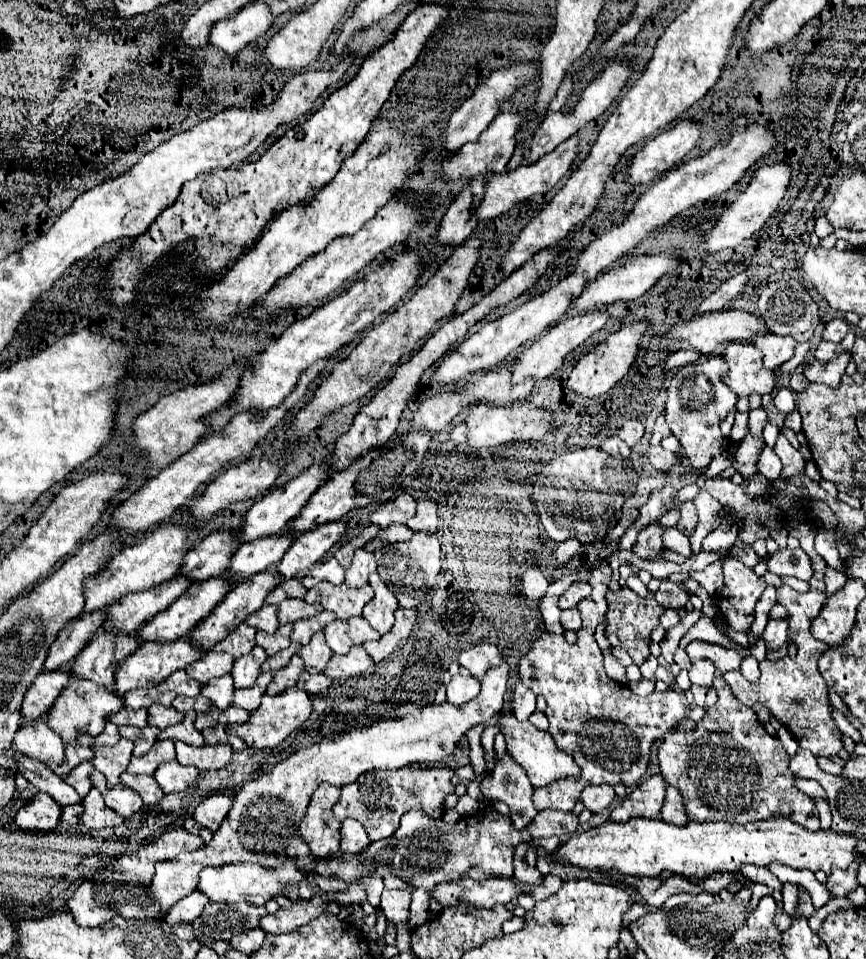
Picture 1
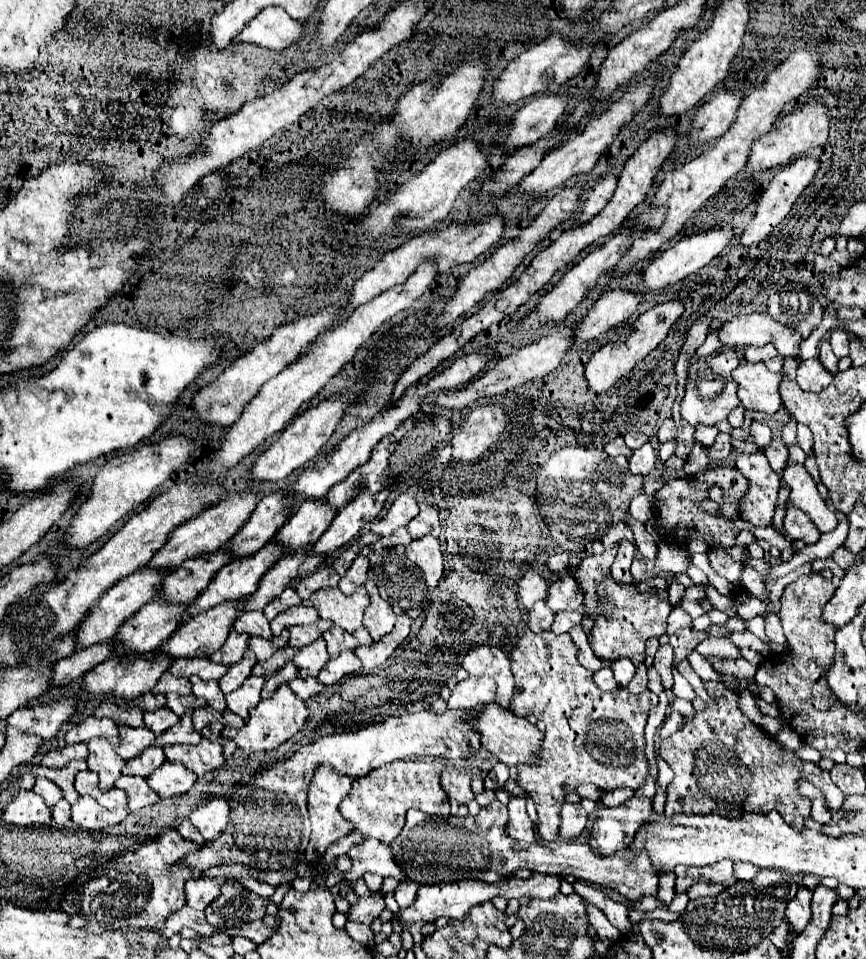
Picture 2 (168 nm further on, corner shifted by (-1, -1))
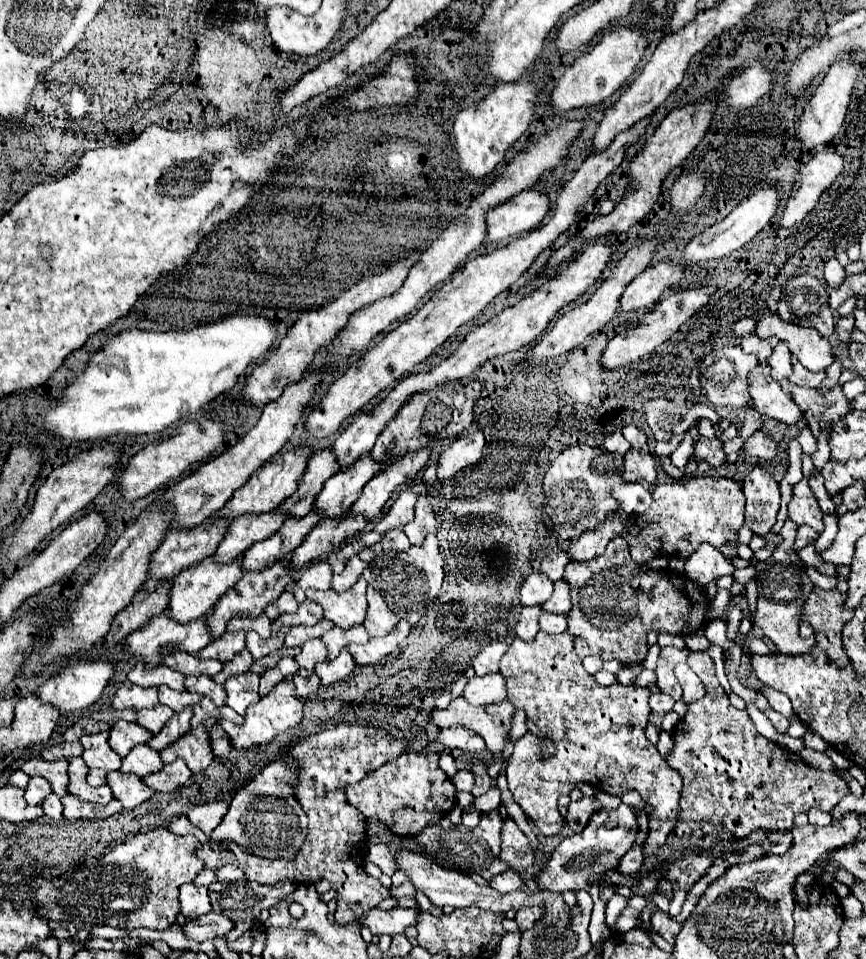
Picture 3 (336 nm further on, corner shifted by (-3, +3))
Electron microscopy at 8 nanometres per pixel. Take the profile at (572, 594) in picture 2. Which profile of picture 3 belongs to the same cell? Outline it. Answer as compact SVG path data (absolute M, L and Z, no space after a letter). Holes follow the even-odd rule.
M559 579L555 581L555 589L553 589L553 595L549 601L545 601L543 605L543 611L549 611L549 613L569 613L571 609L571 587L565 579Z

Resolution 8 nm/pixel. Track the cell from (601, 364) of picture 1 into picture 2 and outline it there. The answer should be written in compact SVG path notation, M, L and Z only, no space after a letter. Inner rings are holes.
M679 301L659 303L659 305L651 307L649 311L645 311L643 315L639 315L639 319L635 321L633 331L631 331L631 335L627 339L615 341L615 343L607 343L597 353L593 353L593 357L589 359L589 363L585 367L585 379L589 383L589 389L595 391L595 393L605 393L617 379L627 375L641 359L645 359L667 337L667 333L673 327L673 323L681 317L683 309L685 309L683 303L679 303Z

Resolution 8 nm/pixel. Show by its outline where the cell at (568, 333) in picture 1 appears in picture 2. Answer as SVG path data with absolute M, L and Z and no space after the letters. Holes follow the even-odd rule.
M619 287L603 293L595 305L589 309L589 315L575 329L575 347L609 331L621 321L629 319L641 303L641 291L631 287Z

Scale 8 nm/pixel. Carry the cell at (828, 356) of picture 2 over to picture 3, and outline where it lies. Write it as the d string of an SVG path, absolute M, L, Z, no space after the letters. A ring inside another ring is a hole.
M835 357L835 359L833 359L833 363L831 363L831 365L829 365L829 369L827 369L827 377L825 377L825 381L821 383L821 389L831 389L833 385L837 385L839 375L841 375L841 369L843 369L841 359L839 359L839 357Z

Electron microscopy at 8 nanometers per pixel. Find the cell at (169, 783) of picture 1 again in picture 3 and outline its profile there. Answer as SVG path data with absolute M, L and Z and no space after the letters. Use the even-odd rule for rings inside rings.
M177 759L177 761L169 763L169 765L163 765L161 771L143 777L143 781L145 781L149 787L153 787L155 791L167 793L167 791L173 791L173 789L185 785L185 783L191 779L191 775L193 775L193 773L189 771L187 763L181 761L181 759Z

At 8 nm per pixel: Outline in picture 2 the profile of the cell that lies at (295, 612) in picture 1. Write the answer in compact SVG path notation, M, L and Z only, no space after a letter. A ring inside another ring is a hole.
M299 605L299 607L291 607L283 613L279 613L273 621L271 621L271 631L275 637L279 637L279 633L287 627L293 627L293 625L307 625L307 623L315 623L319 619L319 613L317 609L311 609L311 607L305 607L305 605Z

